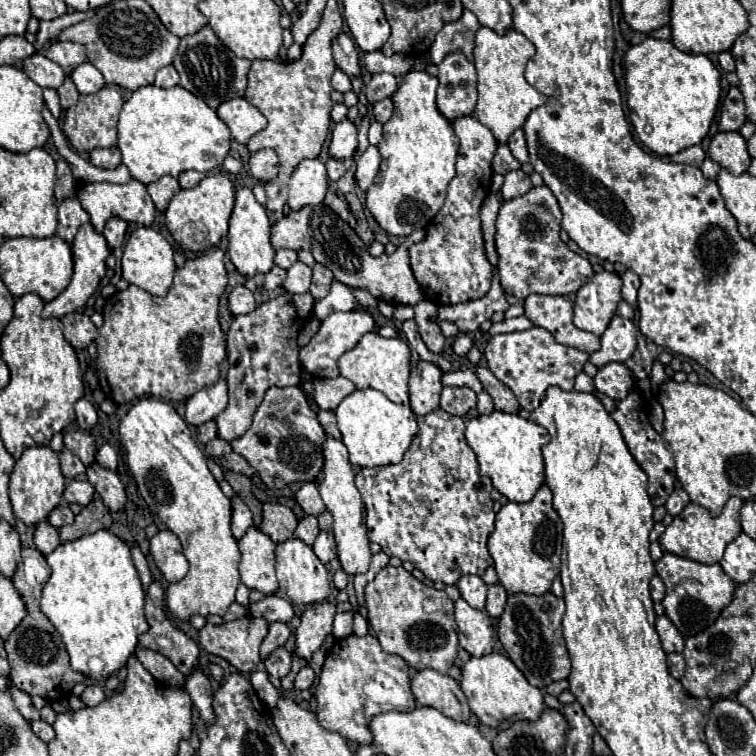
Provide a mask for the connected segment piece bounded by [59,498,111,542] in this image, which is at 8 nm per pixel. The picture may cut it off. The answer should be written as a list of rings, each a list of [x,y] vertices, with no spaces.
[[[97,498],[97,500],[89,502],[89,506],[85,506],[75,516],[75,522],[73,524],[59,528],[59,534],[61,534],[61,542],[71,542],[71,540],[77,540],[77,538],[87,536],[91,532],[107,530],[107,528],[111,528],[111,512]]]

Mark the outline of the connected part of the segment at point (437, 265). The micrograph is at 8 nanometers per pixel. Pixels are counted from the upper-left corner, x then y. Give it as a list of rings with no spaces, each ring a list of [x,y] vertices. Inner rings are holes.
[[[459,116],[451,122],[451,126],[459,138],[457,176],[449,182],[445,204],[425,228],[423,240],[409,248],[415,280],[423,288],[425,296],[435,300],[439,306],[479,300],[491,286],[491,264],[483,248],[479,210],[491,192],[491,162],[497,150],[497,140],[493,132],[473,116]]]

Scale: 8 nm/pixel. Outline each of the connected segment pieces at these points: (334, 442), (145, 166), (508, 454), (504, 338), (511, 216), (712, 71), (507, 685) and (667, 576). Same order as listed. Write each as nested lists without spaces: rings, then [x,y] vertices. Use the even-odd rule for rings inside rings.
[[[327,436],[323,444],[323,456],[325,456],[325,466],[323,466],[323,480],[319,484],[319,492],[321,492],[321,498],[327,510],[333,514],[333,534],[337,542],[337,558],[347,574],[351,576],[363,574],[369,568],[371,550],[369,550],[367,530],[363,524],[363,500],[361,500],[359,490],[353,484],[355,474],[349,462],[349,452],[341,440]]]
[[[141,86],[123,104],[119,114],[119,150],[123,164],[131,176],[143,184],[151,184],[161,176],[177,178],[185,170],[209,172],[223,164],[231,144],[227,124],[189,90]]]
[[[493,410],[491,414],[477,416],[477,418],[471,418],[471,420],[465,422],[465,440],[471,446],[471,450],[477,454],[477,462],[479,462],[481,474],[489,476],[491,482],[493,482],[493,486],[503,496],[507,496],[513,502],[529,502],[535,496],[537,488],[545,480],[541,448],[549,442],[549,432],[543,426],[539,426],[539,424],[535,424],[531,420],[525,420],[525,418],[517,416],[517,414],[507,414],[507,412]]]
[[[533,326],[523,332],[511,332],[511,334],[497,334],[491,336],[485,346],[485,360],[489,370],[513,390],[517,396],[521,408],[533,412],[539,402],[545,396],[545,390],[549,386],[559,386],[565,392],[573,390],[575,376],[583,370],[583,364],[589,360],[589,354],[571,346],[559,344],[551,332],[545,328]]]
[[[535,186],[527,194],[503,202],[497,216],[497,254],[501,286],[517,300],[525,300],[529,294],[573,294],[587,280],[593,278],[593,268],[587,258],[569,250],[559,238],[561,210],[547,186]]]
[[[647,38],[625,54],[629,120],[639,140],[659,156],[673,156],[707,136],[721,98],[720,72],[703,54],[677,50],[669,40]]]
[[[487,654],[481,658],[471,658],[461,668],[461,690],[465,692],[471,712],[481,724],[489,728],[499,728],[503,722],[515,720],[537,720],[545,708],[543,694],[539,688],[531,686],[521,670],[503,654]]]
[[[663,554],[663,558],[655,564],[657,574],[667,586],[667,594],[663,598],[665,614],[669,620],[679,628],[683,636],[693,636],[705,630],[715,622],[715,618],[721,614],[721,610],[731,602],[735,584],[733,580],[723,572],[719,564],[701,564],[693,562],[689,558],[681,558],[675,554]]]

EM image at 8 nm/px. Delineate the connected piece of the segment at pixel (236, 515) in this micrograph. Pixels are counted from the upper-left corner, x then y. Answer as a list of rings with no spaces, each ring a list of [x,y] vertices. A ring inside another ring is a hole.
[[[235,494],[231,498],[231,508],[233,508],[233,518],[231,518],[231,532],[235,538],[241,538],[245,534],[245,530],[253,524],[253,514],[247,508],[247,504],[243,502],[243,498],[239,494]]]

